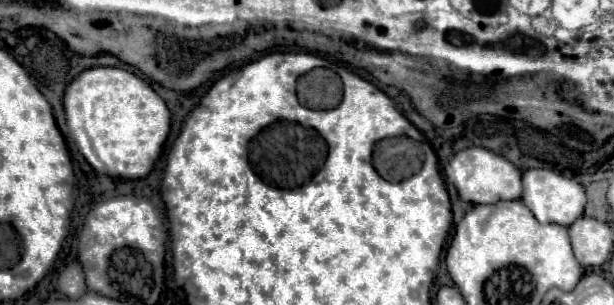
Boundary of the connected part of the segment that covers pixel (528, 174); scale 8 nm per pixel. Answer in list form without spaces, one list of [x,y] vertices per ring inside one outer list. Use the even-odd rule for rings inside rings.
[[[531,168],[531,170],[523,172],[523,196],[521,196],[521,200],[541,224],[555,222],[561,226],[569,226],[571,222],[575,222],[577,218],[583,216],[585,190],[577,180],[571,180],[563,174],[557,174],[553,170]]]

